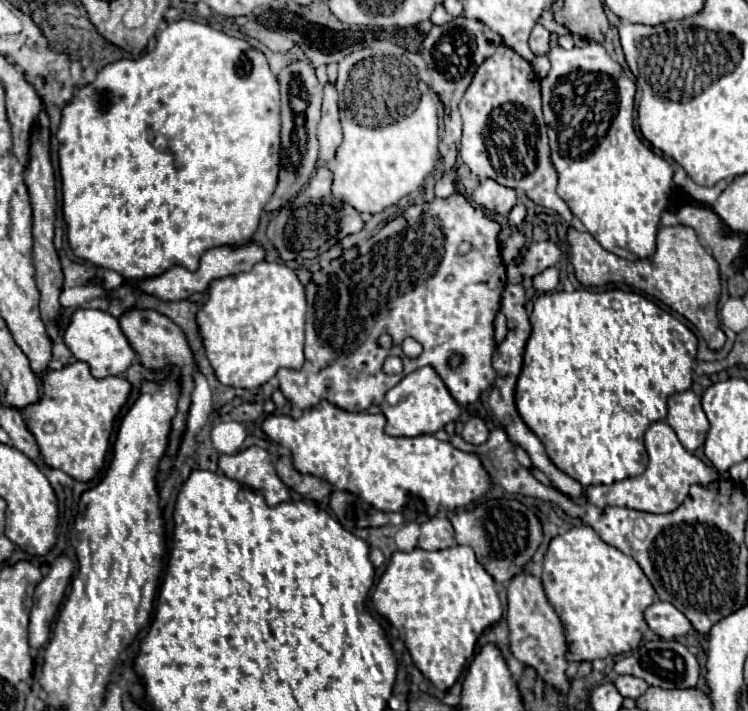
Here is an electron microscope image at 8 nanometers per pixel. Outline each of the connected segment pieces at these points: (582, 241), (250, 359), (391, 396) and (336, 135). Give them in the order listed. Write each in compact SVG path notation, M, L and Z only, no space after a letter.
M675 225L675 227L659 227L657 231L657 249L647 259L627 261L605 251L589 233L577 231L573 227L567 229L567 241L571 247L571 263L575 267L575 277L585 287L601 287L607 283L627 285L635 291L647 293L661 303L669 305L673 311L683 315L689 323L693 323L709 349L721 349L725 343L725 333L719 327L717 319L717 301L721 295L719 271L715 259L701 247L697 235L691 227Z
M261 261L261 263L255 263L251 267L251 271L243 271L243 273L237 273L237 275L229 275L225 279L217 279L217 283L211 283L209 285L209 301L201 307L201 311L197 313L197 323L199 323L199 329L201 329L201 337L203 337L203 345L205 345L205 353L207 353L207 359L217 375L217 379L223 383L223 385L229 385L229 387L243 387L243 389L255 389L255 387L261 387L263 383L267 383L281 367L287 367L287 369L301 369L303 367L303 341L305 341L305 311L307 311L307 303L305 303L305 287L301 285L301 281L297 279L295 271L289 269L287 265L283 263L269 263L269 261Z
M421 367L405 375L393 389L389 389L381 403L381 411L387 417L385 433L393 437L417 437L423 433L435 433L447 423L457 421L461 415L461 407L451 397L449 389L433 367Z
M325 85L325 97L321 107L321 121L317 127L317 139L319 139L319 157L321 161L331 161L335 157L335 151L343 139L341 135L341 123L339 123L339 107L337 107L337 91L335 85Z

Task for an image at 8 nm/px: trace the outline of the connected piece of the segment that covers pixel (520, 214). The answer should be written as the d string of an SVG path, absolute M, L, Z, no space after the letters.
M515 205L513 209L511 209L511 213L509 213L509 227L519 227L521 223L523 223L523 219L525 219L525 205Z

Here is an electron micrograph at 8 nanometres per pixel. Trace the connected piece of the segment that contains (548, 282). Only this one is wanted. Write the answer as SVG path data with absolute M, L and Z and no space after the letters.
M547 267L545 271L541 271L539 275L533 277L533 287L537 291L553 291L559 283L559 269L557 267Z

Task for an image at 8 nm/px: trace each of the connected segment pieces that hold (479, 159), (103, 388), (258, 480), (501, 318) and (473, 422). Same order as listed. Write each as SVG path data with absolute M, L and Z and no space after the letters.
M501 45L473 77L461 99L463 135L459 155L477 177L487 177L503 187L523 191L533 203L557 211L565 221L571 221L567 203L557 195L557 173L549 163L547 123L541 113L539 77L531 63L513 49Z
M81 361L69 363L69 365L65 365L63 369L57 369L57 371L47 371L41 377L41 397L39 397L39 401L23 407L23 419L27 423L27 429L33 433L45 463L53 469L65 471L75 481L93 479L103 469L103 461L105 461L105 455L107 455L107 449L109 449L111 427L115 423L117 413L125 405L129 391L131 391L131 385L125 377L95 379L89 371L89 365L81 363Z
M253 445L233 455L219 455L219 469L227 477L259 491L269 507L289 499L289 488L281 483L271 465L269 453L261 447Z
M499 311L495 317L495 343L499 345L507 335L507 323L505 323L505 315Z
M471 417L465 427L463 427L463 433L461 437L473 445L481 445L487 437L489 437L489 429L485 425L485 421L481 417Z

